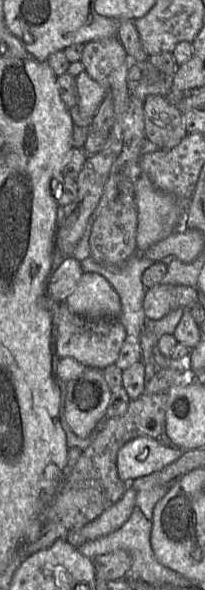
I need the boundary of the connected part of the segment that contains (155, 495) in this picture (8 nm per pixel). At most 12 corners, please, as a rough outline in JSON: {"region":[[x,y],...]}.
{"region":[[160,471],[129,485],[136,507],[152,522],[156,503],[172,486],[160,483]]}

